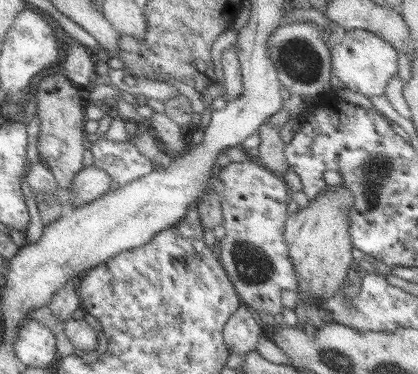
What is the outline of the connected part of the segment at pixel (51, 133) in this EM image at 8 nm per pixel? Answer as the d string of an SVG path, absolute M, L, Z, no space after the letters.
M60 72L53 76L46 76L39 81L37 90L37 111L33 117L40 122L36 147L39 159L55 177L58 188L65 190L72 186L72 180L82 168L83 142L85 132L83 125L84 97L83 90L69 82Z

